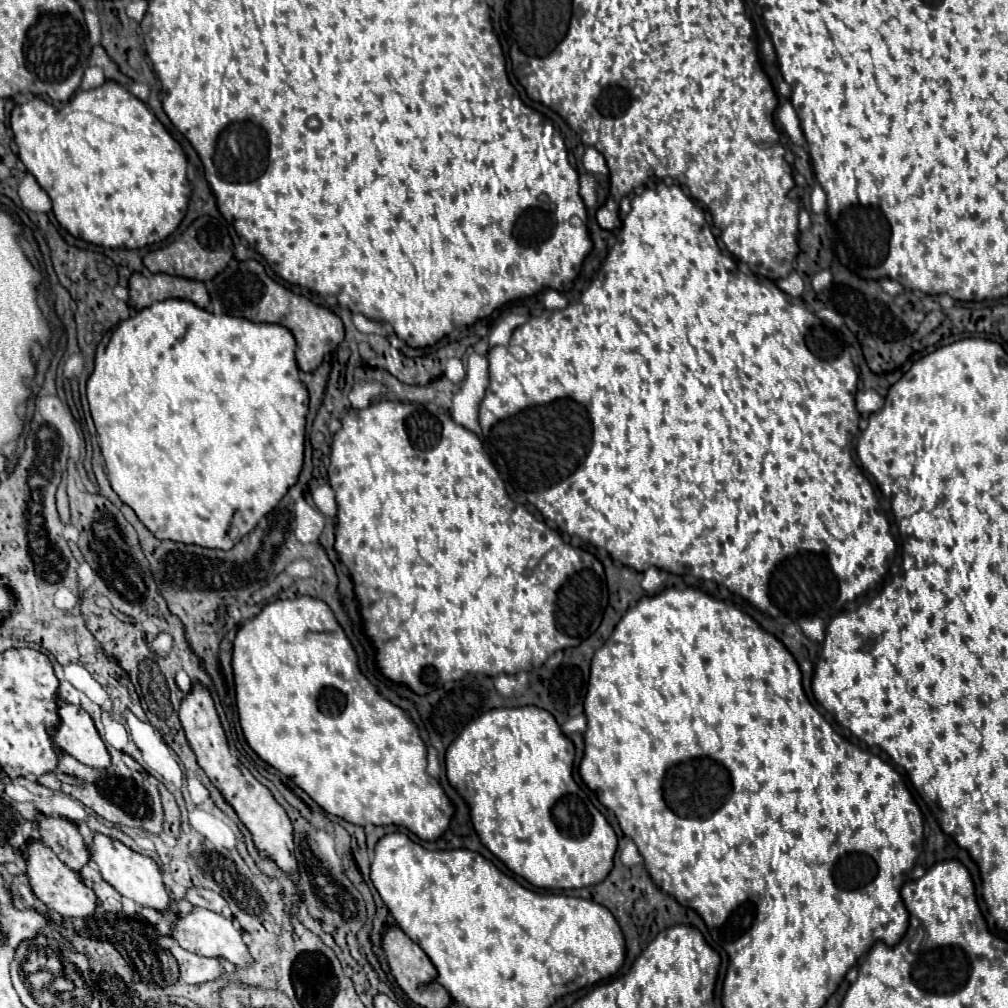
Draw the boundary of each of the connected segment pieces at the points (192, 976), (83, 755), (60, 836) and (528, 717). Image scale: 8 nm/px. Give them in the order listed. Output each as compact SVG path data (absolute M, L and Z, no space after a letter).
M172 945L168 951L176 957L180 969L180 981L184 983L194 983L194 981L204 983L204 981L220 979L224 975L224 969L216 959L200 957L198 953L186 951L180 945Z
M60 703L56 713L60 721L56 727L48 729L54 743L80 763L106 769L110 765L110 755L94 727L92 717L80 705L72 703Z
M38 815L34 819L34 825L40 833L42 843L46 843L64 865L68 865L74 871L80 871L82 865L88 863L90 853L86 841L82 839L74 823L70 823L64 817Z
M532 705L530 707L514 707L514 709L500 707L500 709L492 709L492 711L484 713L482 717L472 721L472 725L468 725L468 729L464 729L464 733L460 733L460 737L456 737L456 741L452 741L452 745L446 749L446 777L448 777L448 783L468 803L470 819L472 819L472 825L476 829L482 845L494 857L498 857L512 873L524 877L534 887L542 887L542 889L582 889L582 887L588 887L592 883L600 883L612 869L612 859L614 859L616 843L618 843L616 833L608 825L606 817L594 807L588 793L584 793L580 789L580 785L574 781L572 765L574 765L574 745L572 745L572 741L560 731L556 719L548 711L544 711L540 707L532 707Z

